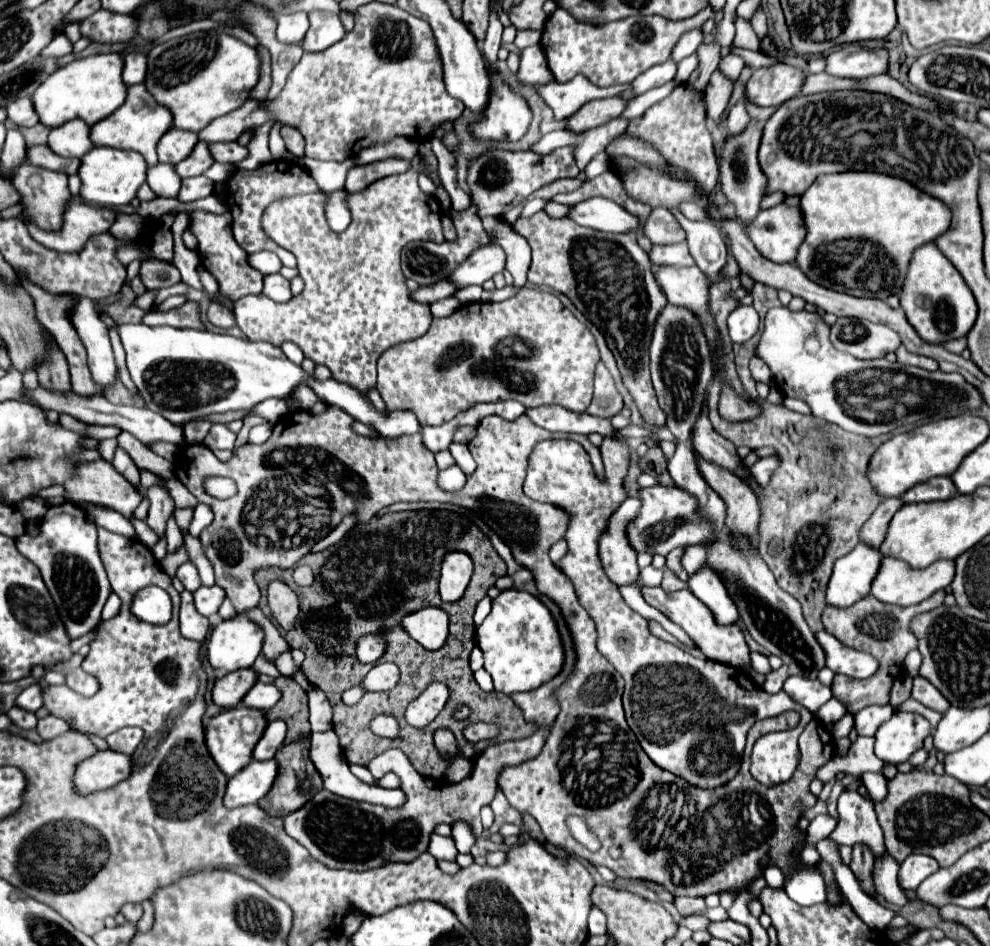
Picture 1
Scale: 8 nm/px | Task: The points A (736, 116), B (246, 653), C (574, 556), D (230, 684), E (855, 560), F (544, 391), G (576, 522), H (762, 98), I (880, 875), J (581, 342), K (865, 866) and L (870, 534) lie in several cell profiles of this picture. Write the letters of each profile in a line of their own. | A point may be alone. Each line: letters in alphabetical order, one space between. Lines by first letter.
A
B
C G
D
E
F J
H
I
K
L

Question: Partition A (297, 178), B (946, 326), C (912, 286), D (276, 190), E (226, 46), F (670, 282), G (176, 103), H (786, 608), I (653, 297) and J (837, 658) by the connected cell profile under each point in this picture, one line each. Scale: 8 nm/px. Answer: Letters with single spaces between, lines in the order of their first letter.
A D
B C
E G
F
H
I
J

